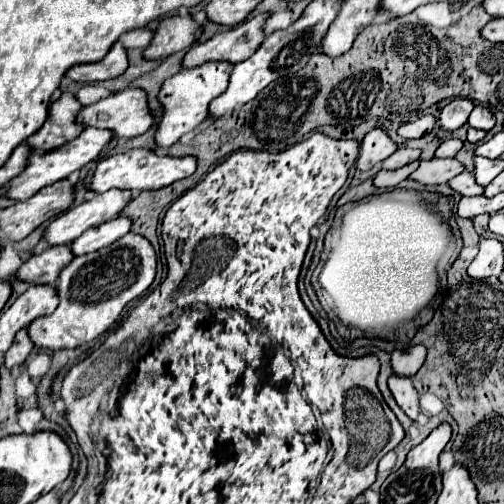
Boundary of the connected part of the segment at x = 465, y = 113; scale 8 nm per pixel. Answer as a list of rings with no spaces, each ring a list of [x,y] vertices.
[[[460,97],[460,99],[452,99],[452,101],[442,109],[442,113],[440,113],[440,125],[442,125],[444,129],[448,129],[448,131],[454,131],[454,129],[462,127],[462,125],[468,121],[472,109],[474,109],[474,101],[462,99],[462,97]]]

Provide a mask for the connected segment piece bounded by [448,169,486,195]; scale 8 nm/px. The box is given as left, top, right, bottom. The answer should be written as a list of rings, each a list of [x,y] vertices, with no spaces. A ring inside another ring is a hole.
[[[466,169],[462,175],[454,177],[448,185],[450,185],[454,191],[462,193],[462,195],[484,195],[484,189],[486,189],[486,187],[474,183],[474,171],[468,171],[468,169]]]

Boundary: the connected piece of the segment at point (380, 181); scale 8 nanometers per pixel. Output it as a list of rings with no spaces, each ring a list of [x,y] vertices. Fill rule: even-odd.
[[[414,161],[414,163],[406,165],[406,167],[400,167],[400,169],[396,169],[396,171],[388,171],[388,169],[382,169],[382,171],[380,171],[380,173],[374,177],[374,185],[376,185],[378,189],[396,187],[400,181],[408,179],[408,177],[410,177],[410,173],[412,173],[414,169],[418,169],[418,161]]]

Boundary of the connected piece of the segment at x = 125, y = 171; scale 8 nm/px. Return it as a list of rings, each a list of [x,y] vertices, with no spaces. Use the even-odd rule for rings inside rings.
[[[138,147],[138,149],[130,149],[126,153],[118,153],[118,155],[102,159],[96,167],[90,189],[100,191],[100,193],[108,191],[112,187],[118,187],[118,189],[160,189],[160,187],[166,187],[174,181],[190,177],[196,171],[196,167],[198,167],[198,157],[194,157],[194,155],[158,157],[152,149]]]

